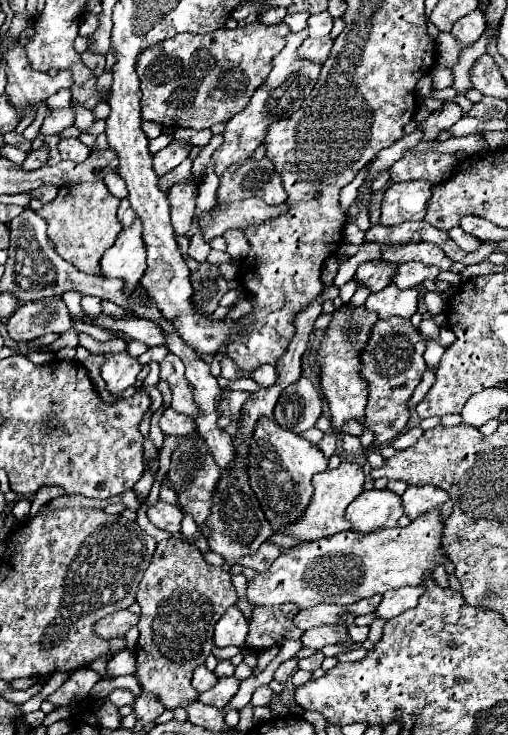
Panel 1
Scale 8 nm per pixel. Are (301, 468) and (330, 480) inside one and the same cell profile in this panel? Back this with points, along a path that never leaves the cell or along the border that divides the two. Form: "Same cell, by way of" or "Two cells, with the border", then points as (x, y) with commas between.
Two cells, with the border (303, 512), (308, 507), (311, 495), (314, 493), (313, 477), (320, 472), (325, 472), (327, 469)

